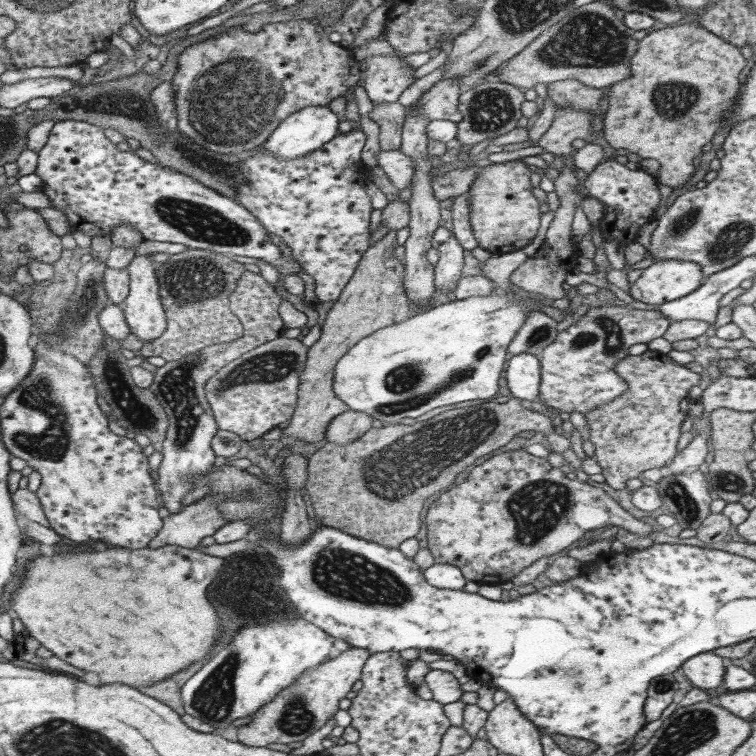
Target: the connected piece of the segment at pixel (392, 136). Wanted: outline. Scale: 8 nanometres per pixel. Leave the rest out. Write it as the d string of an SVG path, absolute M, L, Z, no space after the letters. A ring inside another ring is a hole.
M399 102L374 105L369 117L379 124L379 145L383 152L398 150L402 144L404 107Z

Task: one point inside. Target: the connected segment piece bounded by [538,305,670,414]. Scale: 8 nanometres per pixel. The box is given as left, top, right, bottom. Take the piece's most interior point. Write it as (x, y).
(577, 371)

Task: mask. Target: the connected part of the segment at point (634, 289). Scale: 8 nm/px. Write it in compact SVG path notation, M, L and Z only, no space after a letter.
M658 260L632 283L629 294L638 302L661 305L691 294L704 280L700 264L690 260Z

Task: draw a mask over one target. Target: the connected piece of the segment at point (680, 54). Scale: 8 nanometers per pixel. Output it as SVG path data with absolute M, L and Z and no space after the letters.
M684 22L648 34L639 41L637 52L631 58L630 78L614 84L607 91L608 111L603 116L604 127L599 131L612 148L627 148L642 159L654 159L660 163L657 183L666 184L673 190L684 189L696 168L694 160L701 158L702 146L714 138L722 124L724 111L737 96L740 72L746 59L739 48L725 42L707 29Z

